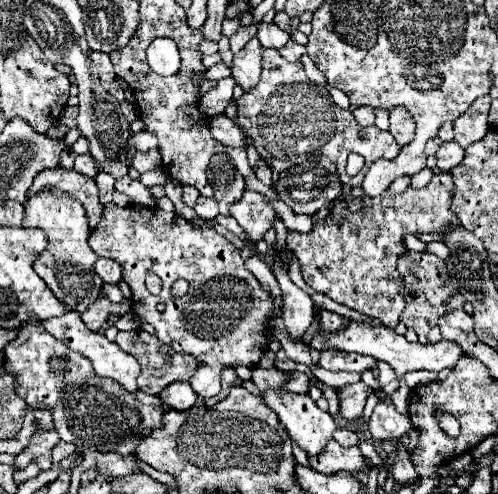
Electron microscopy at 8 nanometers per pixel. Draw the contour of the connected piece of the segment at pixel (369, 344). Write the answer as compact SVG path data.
M352 320L346 330L342 332L322 332L318 328L316 336L310 342L312 348L316 350L324 350L324 348L336 348L336 350L346 350L346 352L358 352L358 354L366 354L366 356L374 356L376 360L384 360L388 362L396 376L404 376L406 372L416 372L416 370L430 370L430 372L442 372L442 370L452 370L456 366L456 362L462 358L462 348L456 342L448 342L448 340L440 340L438 344L420 344L420 342L408 342L404 336L396 334L392 328L386 326L368 326L364 322L356 322Z

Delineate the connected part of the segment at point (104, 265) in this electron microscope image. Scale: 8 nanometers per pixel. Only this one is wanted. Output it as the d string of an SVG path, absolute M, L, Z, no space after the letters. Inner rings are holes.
M98 258L94 264L94 270L106 284L118 284L122 280L122 266L116 260Z

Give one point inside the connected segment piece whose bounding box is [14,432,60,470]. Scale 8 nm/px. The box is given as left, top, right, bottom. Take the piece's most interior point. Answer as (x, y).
(41, 444)

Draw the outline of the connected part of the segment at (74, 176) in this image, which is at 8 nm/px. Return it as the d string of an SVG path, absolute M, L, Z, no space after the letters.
M60 166L52 168L52 170L42 170L38 176L34 176L34 184L32 184L30 192L26 192L26 200L30 200L32 196L36 196L38 192L42 192L46 188L56 188L56 190L76 198L86 210L90 230L96 228L96 224L100 222L100 216L102 216L102 206L98 202L98 188L96 188L94 178L82 176L76 170L66 170Z

